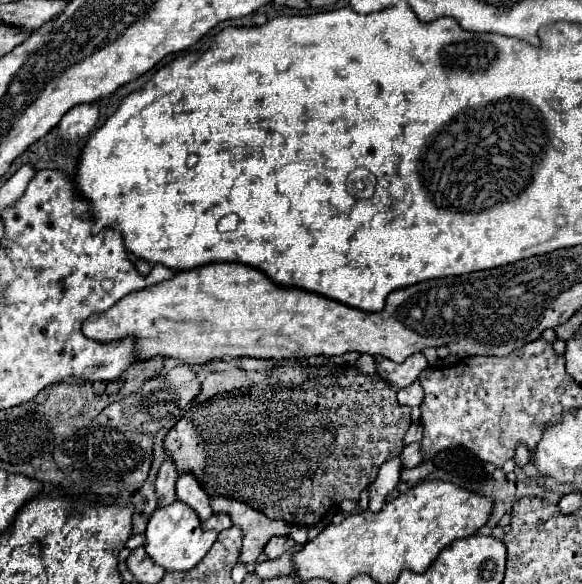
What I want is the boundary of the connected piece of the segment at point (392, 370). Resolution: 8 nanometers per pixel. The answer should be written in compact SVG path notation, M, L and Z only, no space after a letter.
M415 353L413 357L407 357L403 363L393 363L387 357L375 357L377 361L377 373L389 381L395 389L411 385L419 373L427 367L427 359L421 353Z

